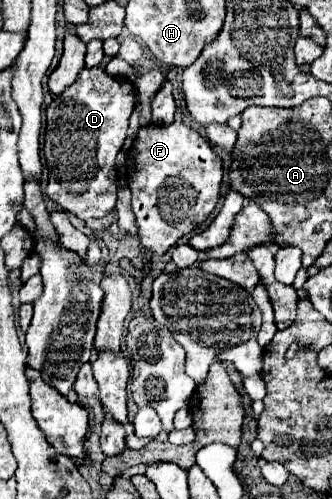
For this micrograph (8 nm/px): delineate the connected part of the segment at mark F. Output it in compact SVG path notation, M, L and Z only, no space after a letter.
M179 122L169 126L151 124L137 132L127 158L127 176L139 240L147 250L165 254L213 212L219 198L223 166L209 142L193 128Z

